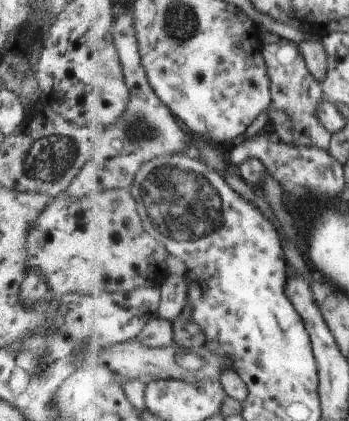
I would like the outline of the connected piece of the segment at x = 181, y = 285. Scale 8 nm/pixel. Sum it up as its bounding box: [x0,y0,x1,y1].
[159,274,188,321]

